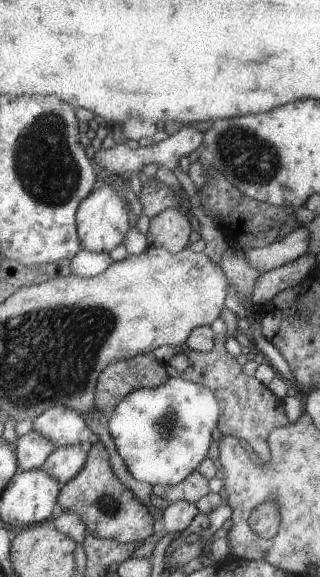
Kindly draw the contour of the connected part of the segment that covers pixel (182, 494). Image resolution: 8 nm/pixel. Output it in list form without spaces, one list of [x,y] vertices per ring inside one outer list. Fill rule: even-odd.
[[[199,470],[192,472],[183,482],[175,486],[155,485],[155,496],[167,500],[170,504],[177,501],[197,502],[205,494],[212,491],[210,480],[207,480]]]

